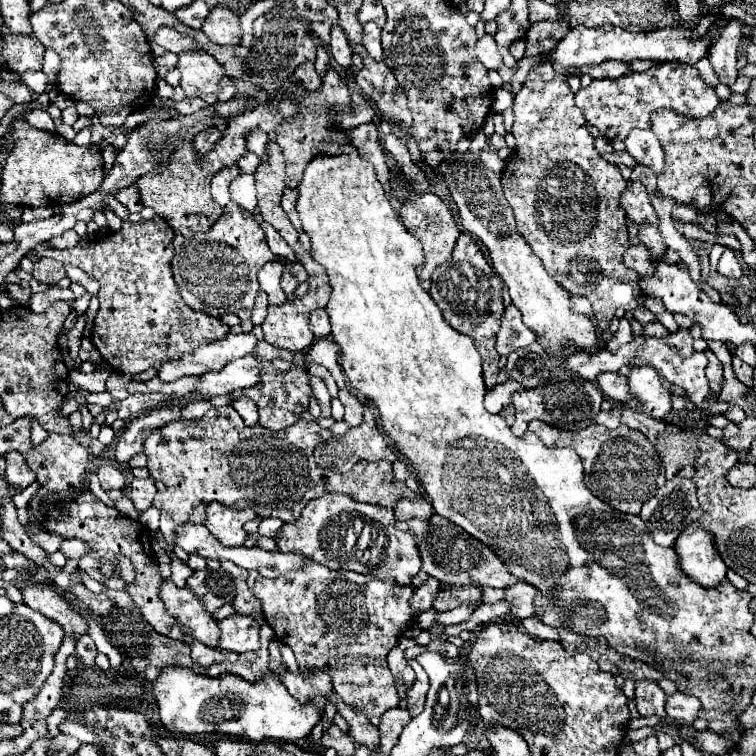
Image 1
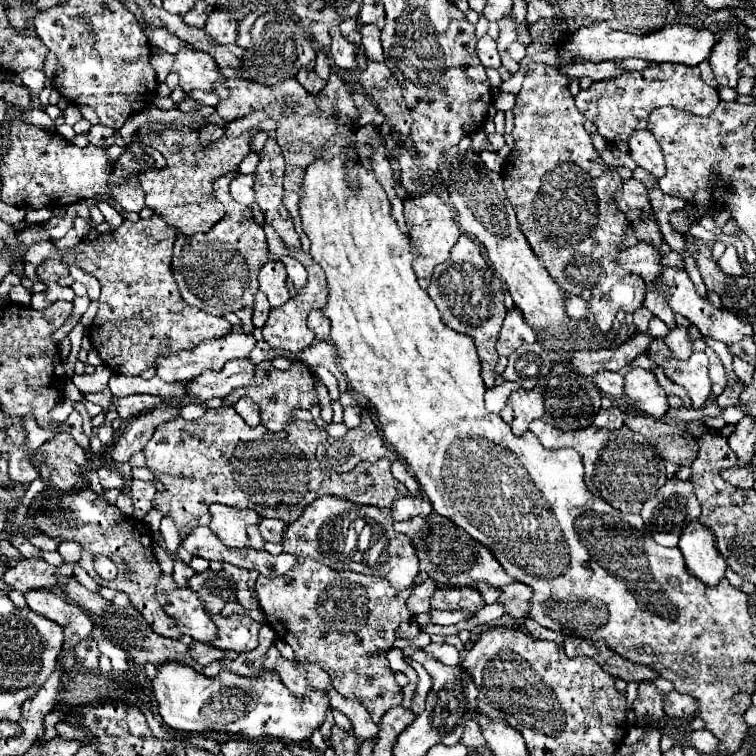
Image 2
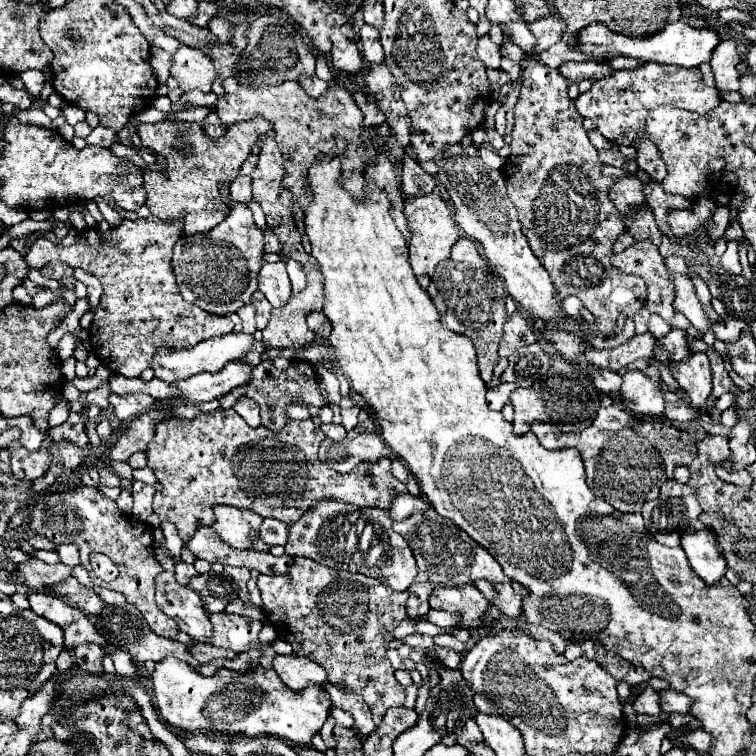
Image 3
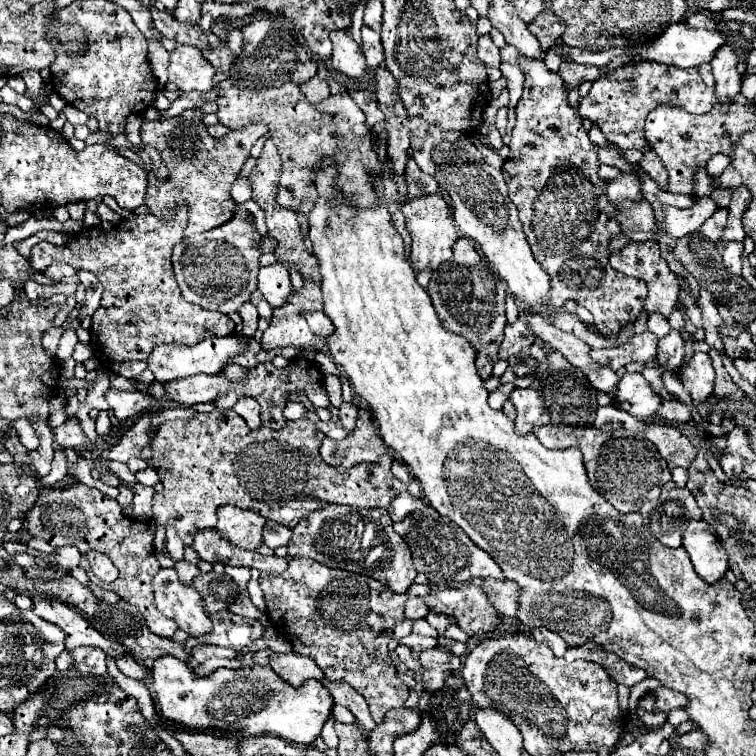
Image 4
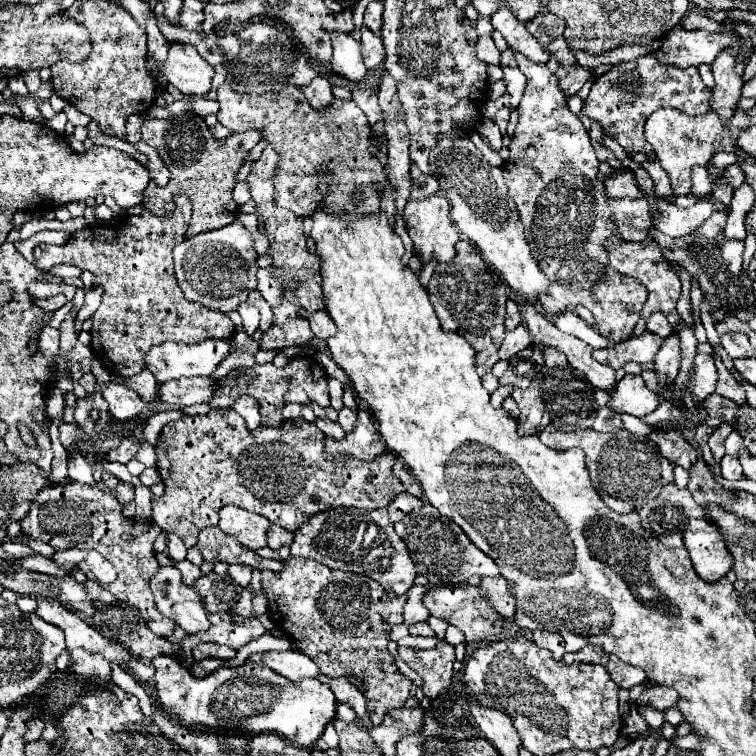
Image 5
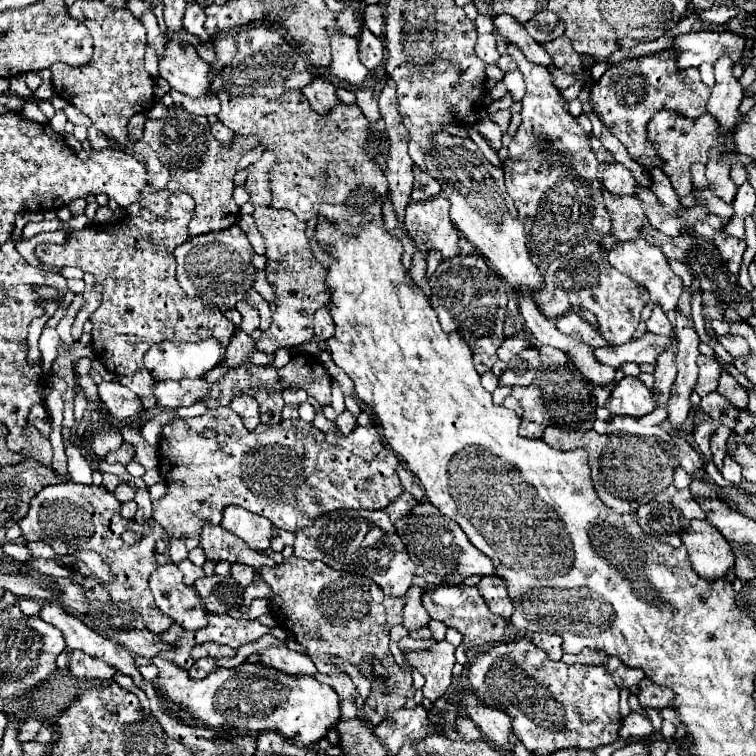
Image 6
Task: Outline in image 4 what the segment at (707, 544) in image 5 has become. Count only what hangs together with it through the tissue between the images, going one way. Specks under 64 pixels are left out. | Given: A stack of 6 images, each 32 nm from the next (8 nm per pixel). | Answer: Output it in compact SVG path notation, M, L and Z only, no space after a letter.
M690 520L682 546L686 548L698 576L704 582L714 584L724 578L728 570L728 554L720 544L716 528L704 520Z

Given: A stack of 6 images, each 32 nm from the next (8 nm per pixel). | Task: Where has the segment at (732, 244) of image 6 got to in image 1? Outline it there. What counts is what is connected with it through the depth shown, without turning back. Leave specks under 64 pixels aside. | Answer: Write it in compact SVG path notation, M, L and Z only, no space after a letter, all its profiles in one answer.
M726 248L720 262L718 262L718 272L722 276L728 276L728 278L740 278L742 276L742 266L740 266L740 260L736 256L736 252L732 248Z

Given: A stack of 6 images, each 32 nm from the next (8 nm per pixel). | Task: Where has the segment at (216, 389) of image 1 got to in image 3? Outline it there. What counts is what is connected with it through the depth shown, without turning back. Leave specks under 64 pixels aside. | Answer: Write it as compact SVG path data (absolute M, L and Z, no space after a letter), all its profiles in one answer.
M228 362L220 372L204 372L190 376L188 380L176 382L174 388L178 390L176 398L182 398L190 404L208 402L228 394L232 388L242 386L248 382L252 374L252 366L242 362Z

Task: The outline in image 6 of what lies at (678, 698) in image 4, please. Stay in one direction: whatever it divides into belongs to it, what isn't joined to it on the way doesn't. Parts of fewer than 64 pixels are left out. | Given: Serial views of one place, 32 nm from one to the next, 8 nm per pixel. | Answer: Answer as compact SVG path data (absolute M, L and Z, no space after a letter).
M644 678L640 682L640 704L644 708L654 708L654 710L660 710L664 706L668 706L668 702L674 698L674 692L666 686L658 686L654 684L652 680Z

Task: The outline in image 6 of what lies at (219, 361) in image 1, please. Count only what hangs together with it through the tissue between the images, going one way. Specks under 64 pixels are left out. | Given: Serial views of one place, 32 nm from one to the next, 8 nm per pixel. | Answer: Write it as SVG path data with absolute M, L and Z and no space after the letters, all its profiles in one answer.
M216 340L188 342L160 342L152 346L144 356L144 366L150 370L154 380L182 380L196 378L212 370L226 348Z

